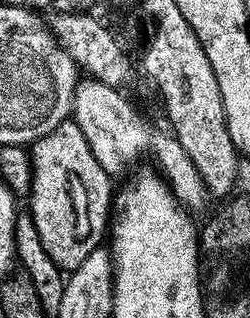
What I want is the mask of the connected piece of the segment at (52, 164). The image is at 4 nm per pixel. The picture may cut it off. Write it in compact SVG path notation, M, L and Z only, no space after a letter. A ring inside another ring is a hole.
M71 120L62 122L51 134L33 143L32 161L33 182L28 195L30 202L28 212L34 217L36 232L40 232L40 244L44 244L44 252L52 256L59 270L63 272L75 270L80 264L84 264L88 253L88 245L85 244L86 234L94 238L105 230L107 233L108 219L112 214L112 190L110 194L112 178L97 163L91 154L88 141L76 123Z

